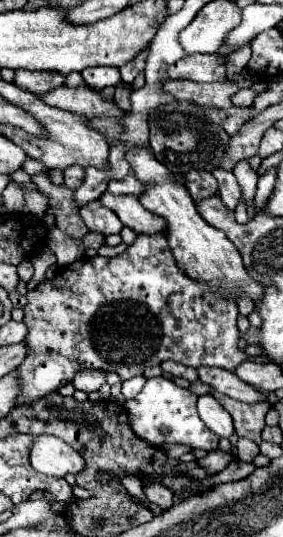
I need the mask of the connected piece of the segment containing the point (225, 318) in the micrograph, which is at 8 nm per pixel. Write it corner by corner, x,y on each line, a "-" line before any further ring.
156,233
156,235
138,235
138,239
126,247
124,253
120,255
114,255
114,257
82,257
78,261
74,261
72,265
64,267
66,271
60,271
54,279
48,279
44,283
40,283
36,289
28,291
28,303
24,305
24,325
28,327
28,335
24,339
26,343
26,349
28,349
28,355
26,359
18,365
16,373
18,373
18,387
20,387
20,393
18,393
18,399
16,399
16,405
28,405
28,403
34,403
42,397
46,397
48,393
54,393
58,391
62,385
70,383
74,379
74,373
80,371
80,369
100,369
100,371
114,371
120,375
122,381
126,379
132,379
136,375
142,375
142,371
146,367
152,367
152,365
160,365
162,361
176,361
176,363
182,363
182,365
188,365
188,367
198,367
198,365
206,365
206,367
220,367
220,369
228,369
232,371
238,363
246,361
246,359
252,359
252,361
266,361
266,359
258,359
258,357
248,357
240,347
238,347
238,327
236,327
236,319
238,319
238,305
234,299
226,297
226,289
222,287
212,287
212,285
206,285
202,281
196,281
192,277
188,277
176,263
170,247
168,247
168,241
162,233

